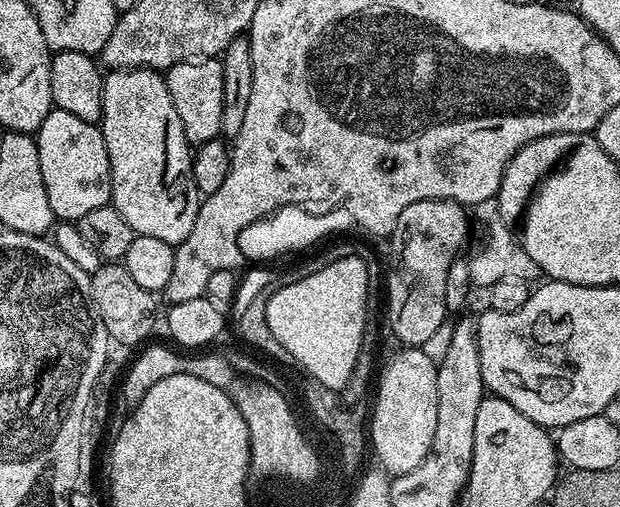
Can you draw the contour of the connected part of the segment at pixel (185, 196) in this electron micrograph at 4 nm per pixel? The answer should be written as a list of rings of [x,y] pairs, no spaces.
[[[137,68],[134,70],[109,69],[104,74],[104,95],[102,96],[102,116],[98,123],[106,140],[106,152],[110,160],[112,177],[112,200],[118,212],[130,224],[133,235],[154,236],[166,240],[174,248],[180,245],[194,228],[194,220],[200,211],[202,195],[194,184],[192,171],[193,147],[186,140],[178,108],[170,100],[170,92],[165,75],[158,70]]]

